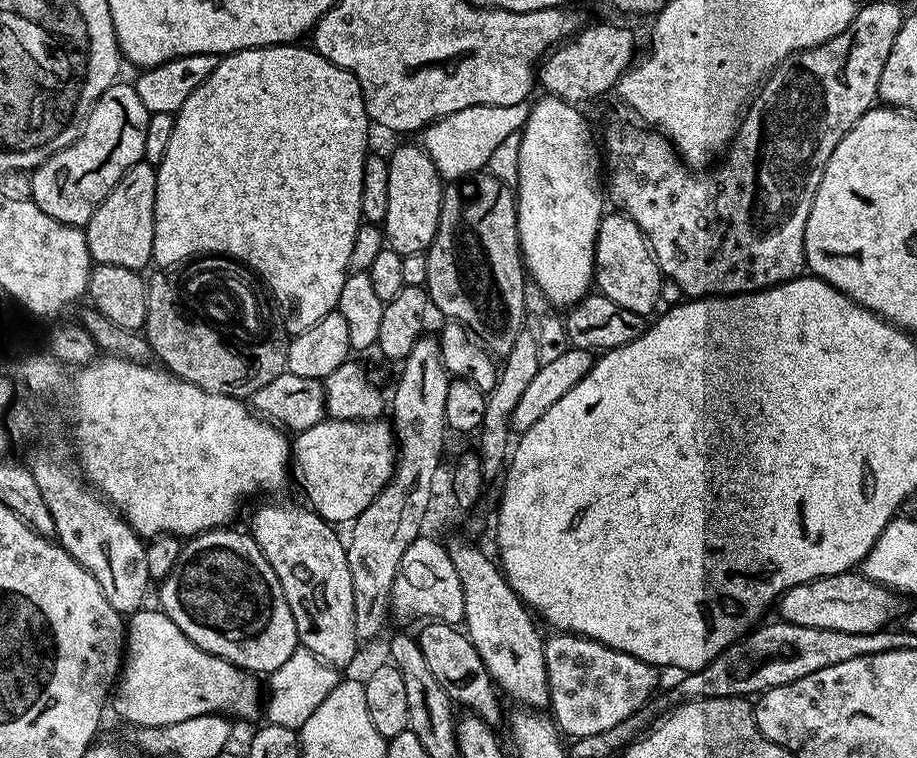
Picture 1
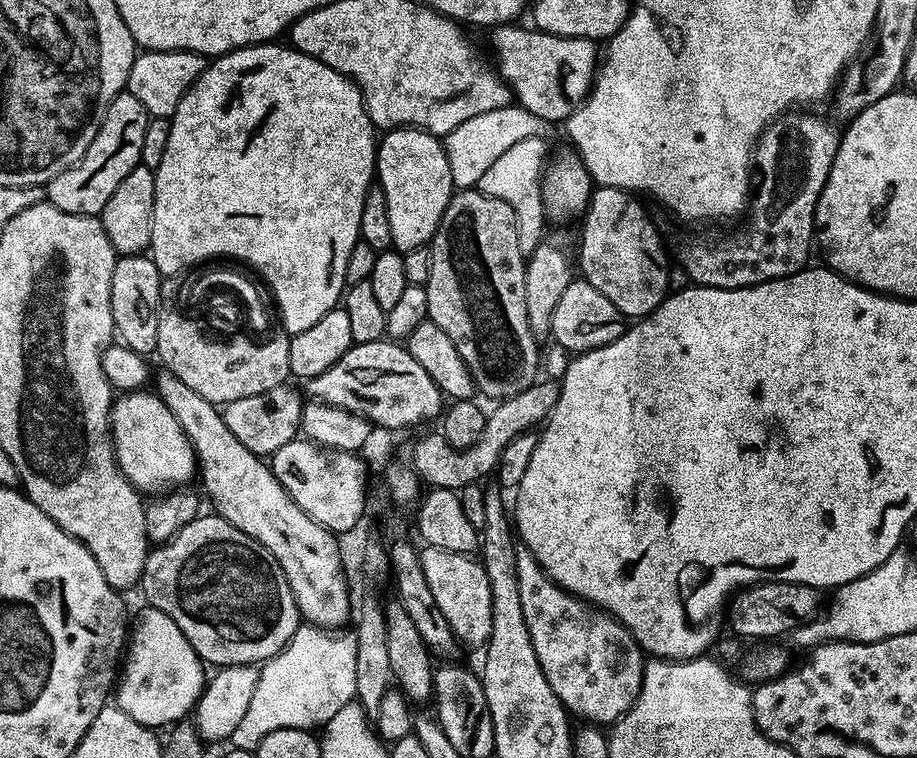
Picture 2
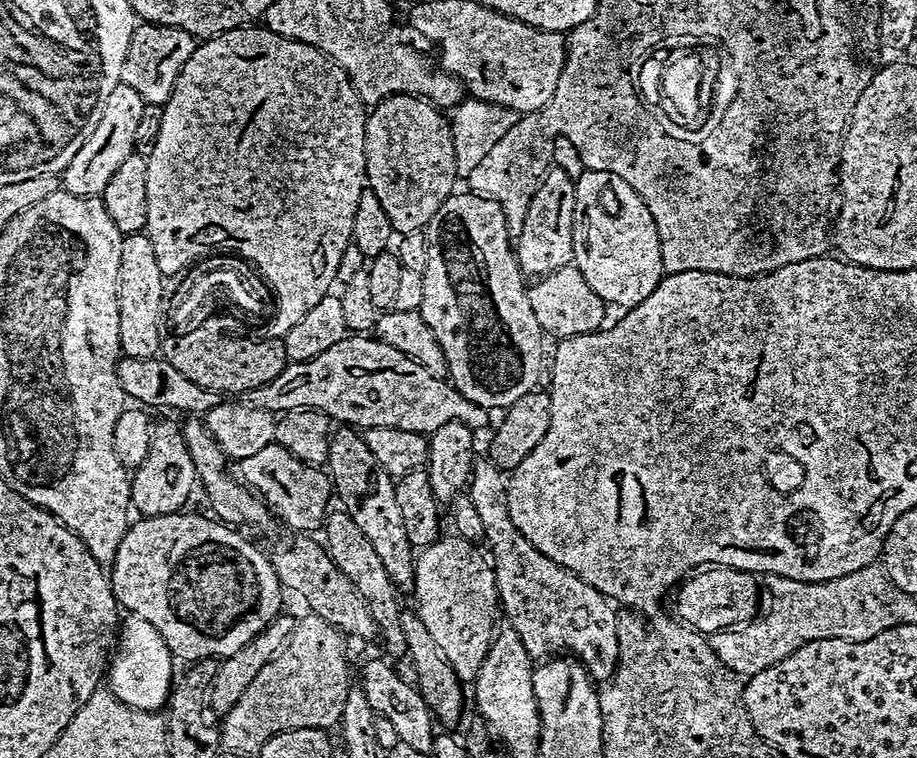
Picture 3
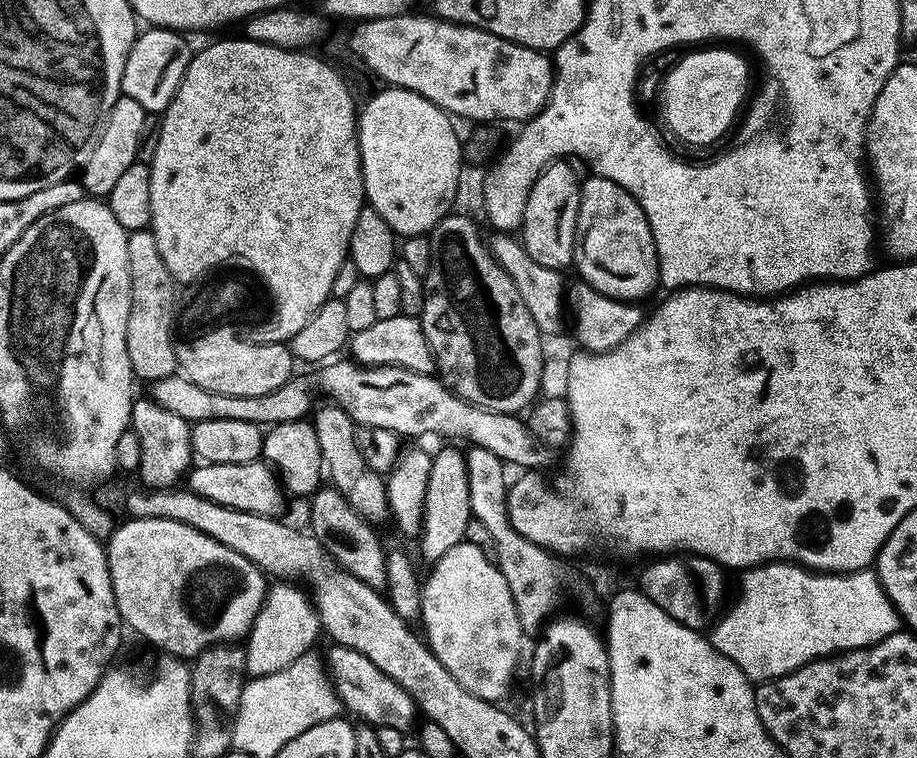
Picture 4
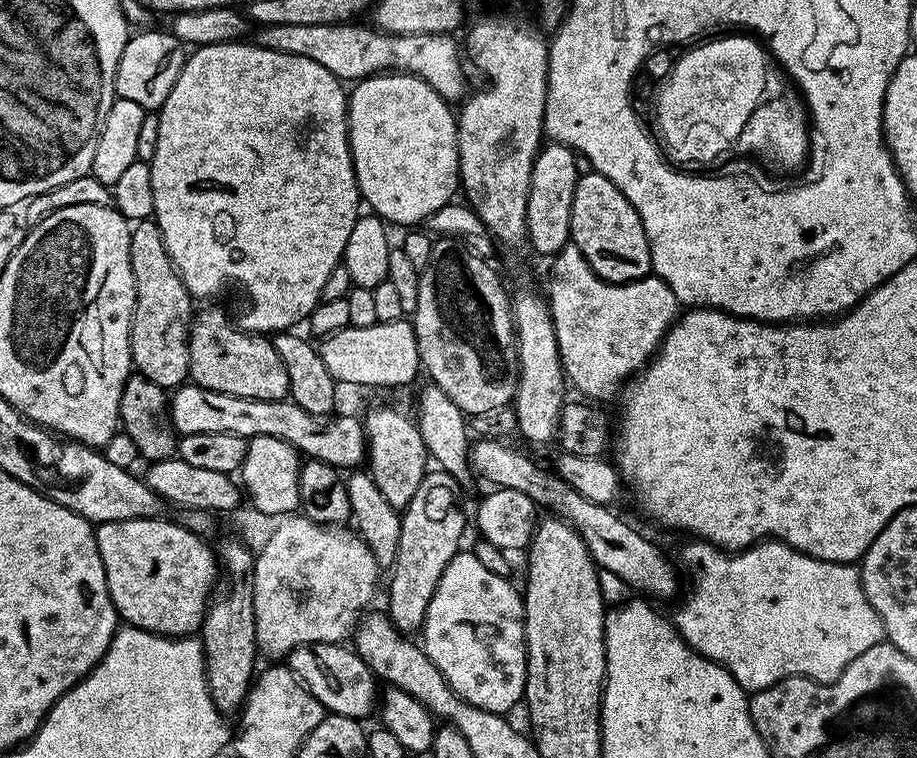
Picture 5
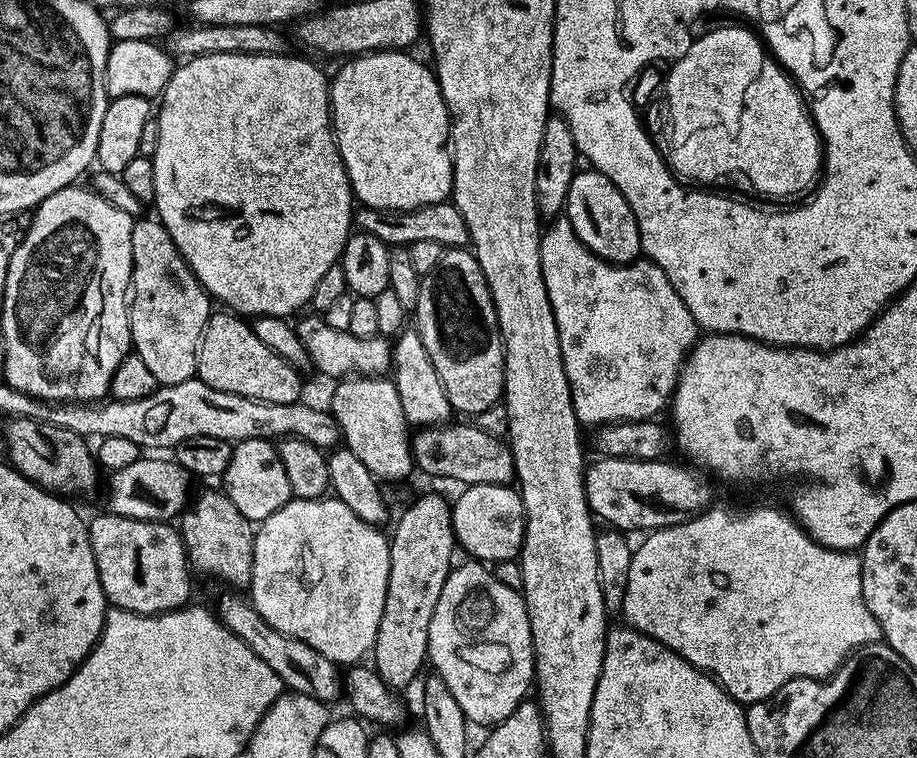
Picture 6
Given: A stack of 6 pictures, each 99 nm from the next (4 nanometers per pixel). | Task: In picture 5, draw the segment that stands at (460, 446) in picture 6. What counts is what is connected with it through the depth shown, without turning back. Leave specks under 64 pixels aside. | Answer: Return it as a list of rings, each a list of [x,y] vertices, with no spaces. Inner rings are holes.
[[[480,440],[477,444],[475,441],[470,448],[470,459],[472,471],[477,477],[489,480],[496,488],[518,490],[529,496],[541,509],[549,508],[552,511],[549,513],[567,522],[582,538],[597,569],[617,575],[632,590],[648,598],[657,596],[660,600],[668,600],[675,594],[676,568],[672,565],[671,558],[658,545],[644,540],[643,534],[638,529],[631,528],[622,517],[615,516],[609,505],[582,498],[582,494],[578,494],[578,490],[574,490],[574,486],[556,475],[555,471],[546,472],[526,453],[519,452],[500,440]]]

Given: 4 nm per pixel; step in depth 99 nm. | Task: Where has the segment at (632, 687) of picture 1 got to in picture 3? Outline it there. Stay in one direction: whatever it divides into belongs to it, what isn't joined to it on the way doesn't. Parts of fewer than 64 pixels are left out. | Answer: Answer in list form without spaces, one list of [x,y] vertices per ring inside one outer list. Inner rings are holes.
[[[477,459],[476,465],[472,468],[472,483],[470,485],[470,493],[472,492],[472,497],[470,497],[470,503],[474,508],[476,508],[476,510],[478,510],[479,516],[482,517],[482,522],[485,523],[486,544],[487,547],[492,547],[492,552],[490,551],[490,563],[496,570],[496,589],[500,591],[500,603],[503,611],[506,613],[506,616],[509,616],[509,618],[512,619],[511,627],[519,633],[521,640],[525,642],[533,642],[532,640],[537,640],[538,643],[544,644],[545,650],[552,652],[548,654],[571,654],[588,669],[593,677],[615,677],[618,672],[618,665],[622,660],[622,640],[620,644],[620,624],[616,621],[615,610],[617,611],[617,609],[614,607],[613,601],[609,599],[609,597],[603,596],[598,590],[594,590],[594,586],[582,582],[582,578],[578,578],[570,570],[566,570],[566,566],[558,566],[558,562],[554,562],[554,558],[546,558],[546,554],[542,554],[542,550],[538,550],[534,545],[532,545],[530,538],[526,538],[522,534],[522,530],[518,530],[518,526],[514,526],[514,518],[510,516],[510,506],[508,505],[509,487],[510,480],[506,475],[505,469],[499,468],[497,464],[493,464],[491,459]]]

